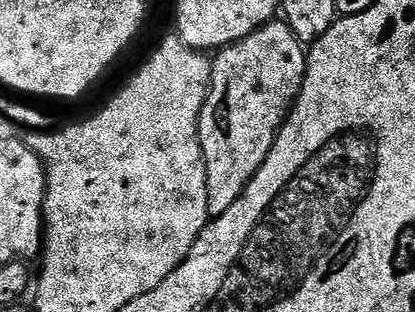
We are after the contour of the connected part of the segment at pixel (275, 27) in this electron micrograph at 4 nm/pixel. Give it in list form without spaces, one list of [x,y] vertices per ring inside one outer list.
[[[274,19],[234,45],[226,45],[211,64],[213,77],[197,130],[207,171],[207,211],[214,218],[235,207],[253,176],[263,167],[285,118],[301,94],[307,49],[284,20]]]

